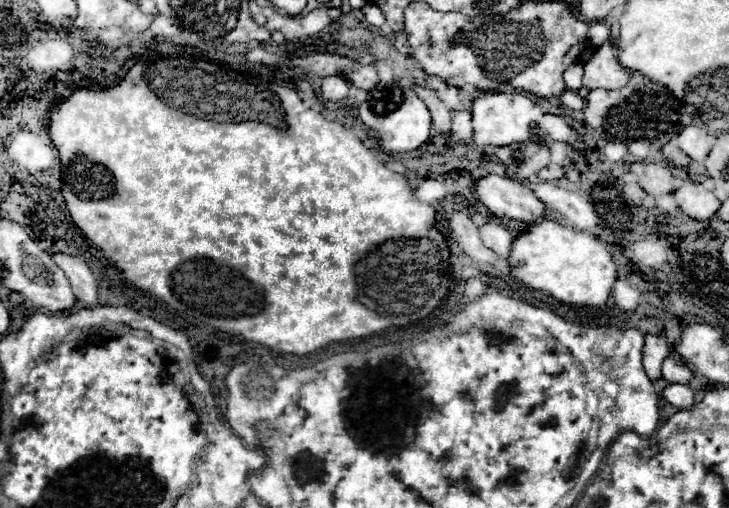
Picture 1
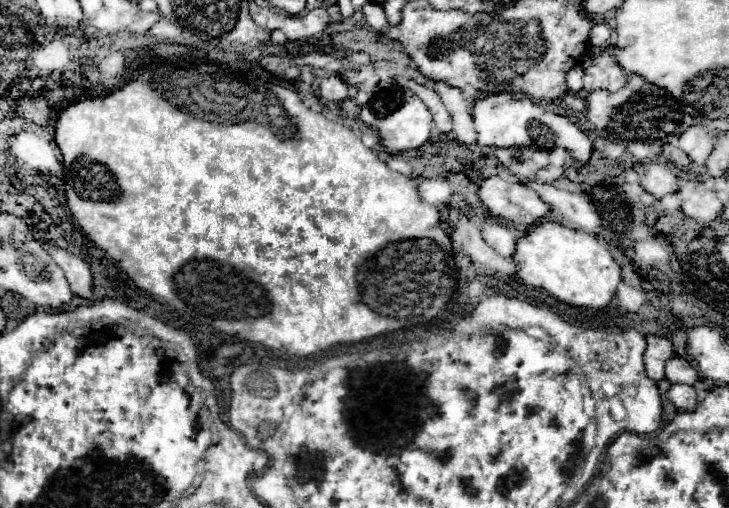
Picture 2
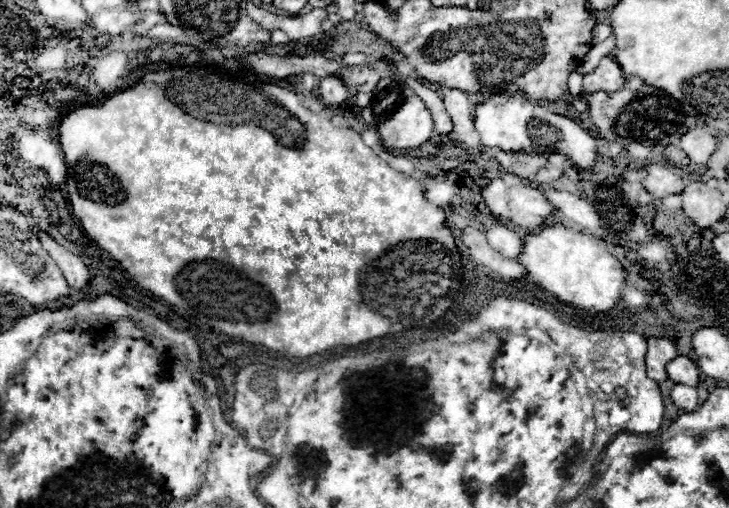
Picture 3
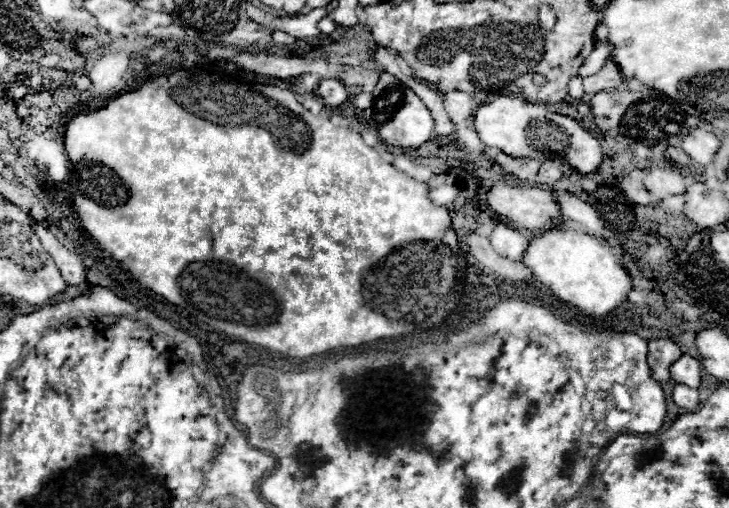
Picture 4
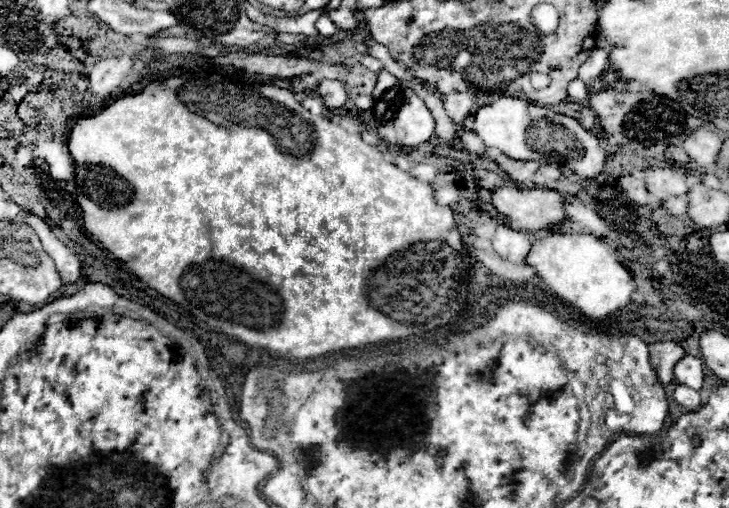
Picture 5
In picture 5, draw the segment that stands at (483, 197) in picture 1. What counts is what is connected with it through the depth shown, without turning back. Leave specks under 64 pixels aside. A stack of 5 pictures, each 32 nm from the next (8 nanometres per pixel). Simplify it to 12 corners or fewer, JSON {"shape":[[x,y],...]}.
{"shape":[[498,188],[494,208],[538,232],[566,220],[556,190]]}

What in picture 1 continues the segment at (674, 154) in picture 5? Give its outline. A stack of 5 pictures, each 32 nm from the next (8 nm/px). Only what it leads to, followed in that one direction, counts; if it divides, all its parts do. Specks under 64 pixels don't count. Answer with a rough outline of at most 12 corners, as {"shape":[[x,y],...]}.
{"shape":[[674,144],[662,148],[662,156],[676,168],[688,166],[692,160]]}

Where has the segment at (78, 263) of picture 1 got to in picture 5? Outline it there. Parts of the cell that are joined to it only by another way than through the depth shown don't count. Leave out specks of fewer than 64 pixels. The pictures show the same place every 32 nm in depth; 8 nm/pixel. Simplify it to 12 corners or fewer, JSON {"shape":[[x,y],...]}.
{"shape":[[28,212],[46,254],[64,282],[80,276],[78,258],[52,234],[40,216]]}

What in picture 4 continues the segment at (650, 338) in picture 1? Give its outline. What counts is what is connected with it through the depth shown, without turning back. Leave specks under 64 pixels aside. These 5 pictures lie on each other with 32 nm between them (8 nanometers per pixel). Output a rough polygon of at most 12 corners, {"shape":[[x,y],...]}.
{"shape":[[668,340],[648,342],[648,364],[668,382],[670,364],[684,352]]}

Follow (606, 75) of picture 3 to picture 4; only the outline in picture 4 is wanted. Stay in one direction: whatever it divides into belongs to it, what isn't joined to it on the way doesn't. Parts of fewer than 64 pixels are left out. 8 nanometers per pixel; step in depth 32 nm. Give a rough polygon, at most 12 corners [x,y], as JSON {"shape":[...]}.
{"shape":[[610,60],[598,74],[584,78],[586,94],[618,90],[624,82]]}

